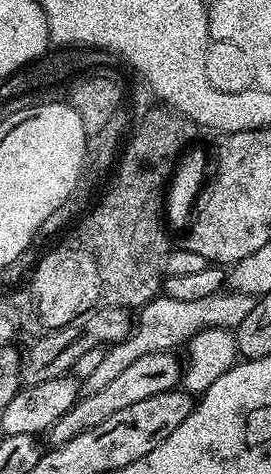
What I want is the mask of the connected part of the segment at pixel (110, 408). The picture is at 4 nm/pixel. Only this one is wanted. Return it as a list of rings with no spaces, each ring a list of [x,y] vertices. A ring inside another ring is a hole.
[[[172,351],[149,352],[148,355],[138,357],[129,368],[123,369],[118,377],[110,381],[105,388],[100,389],[93,395],[80,397],[74,405],[51,425],[51,429],[46,431],[45,438],[51,441],[52,447],[65,444],[73,440],[81,432],[89,428],[97,428],[101,420],[109,420],[113,412],[121,412],[121,408],[129,408],[129,404],[137,404],[137,400],[149,400],[149,396],[157,396],[161,392],[169,392],[176,389],[181,382],[181,366],[175,363]]]

